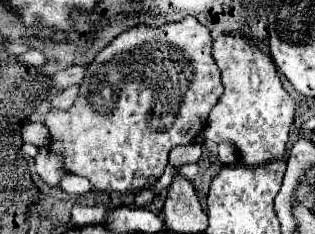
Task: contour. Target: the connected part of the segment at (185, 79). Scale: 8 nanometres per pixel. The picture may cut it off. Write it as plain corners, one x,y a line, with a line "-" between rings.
186,16
180,22
168,22
160,28
150,28
150,26
136,26
132,30
122,32
118,38
114,38
96,58
94,62
88,66
86,76
80,84
80,96
74,102
74,106
70,110
50,110
46,114
46,126
50,130
50,150
64,154
66,160
66,170
78,176
84,176
92,182
92,186
96,190
112,190
112,192
134,192
140,190
144,186
148,186
150,178
160,178
164,168
168,166
168,152
178,146
178,144
190,144
206,126
208,114
210,110
218,104
220,96
224,92
222,80
220,80
220,70
216,66
216,60
212,58
212,36
210,32
194,18
194,16

